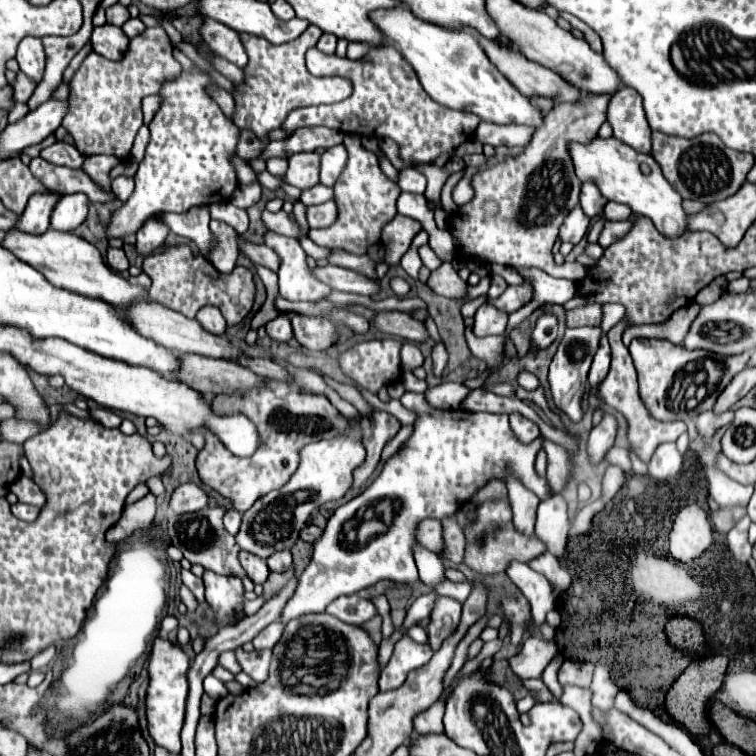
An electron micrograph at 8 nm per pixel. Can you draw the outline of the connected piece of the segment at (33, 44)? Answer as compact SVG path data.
M25 37L17 47L17 63L19 69L35 83L43 81L45 73L45 49L41 45L41 39L37 37Z

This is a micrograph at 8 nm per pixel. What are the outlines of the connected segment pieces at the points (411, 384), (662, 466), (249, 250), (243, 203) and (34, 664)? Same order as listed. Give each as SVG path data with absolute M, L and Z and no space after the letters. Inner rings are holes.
M404 372L402 374L402 382L407 391L425 393L428 389L427 383L416 378L412 372Z
M661 443L649 461L649 477L657 481L667 481L677 477L681 467L683 455L677 451L675 443Z
M237 237L237 247L239 247L239 251L241 251L245 257L249 257L251 261L261 263L261 265L267 265L267 267L273 269L273 271L279 269L279 257L277 257L275 251L269 249L267 245L251 243L251 241L243 239L243 237Z
M255 183L255 185L239 185L237 187L237 193L233 193L231 197L231 203L239 209L249 209L253 203L257 203L261 197L261 185Z
M49 645L47 649L43 649L41 653L37 653L33 659L31 659L31 669L43 669L47 667L55 657L55 647Z

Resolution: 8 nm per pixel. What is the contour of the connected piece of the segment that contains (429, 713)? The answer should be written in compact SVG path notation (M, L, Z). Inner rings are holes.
M437 701L433 703L425 713L417 715L413 719L413 727L419 735L443 735L445 729L443 729L443 711L445 711L445 703L443 701Z

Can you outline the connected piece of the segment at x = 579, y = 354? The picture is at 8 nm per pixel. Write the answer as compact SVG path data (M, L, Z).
M579 327L579 329L567 329L565 337L559 343L559 349L551 361L549 367L549 389L551 389L551 397L555 407L571 421L577 423L581 421L581 395L583 389L587 385L587 373L593 361L593 355L599 347L599 337L601 337L601 329L599 327Z

